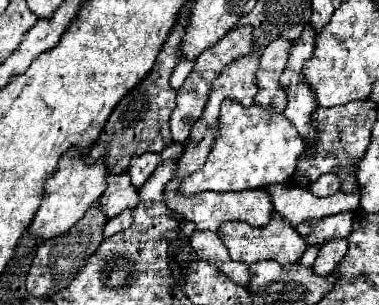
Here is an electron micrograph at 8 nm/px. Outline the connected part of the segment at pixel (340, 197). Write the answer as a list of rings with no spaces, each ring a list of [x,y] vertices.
[[[293,181],[265,189],[271,195],[275,211],[289,221],[291,227],[297,227],[303,221],[315,221],[359,207],[359,193],[347,195],[339,191],[331,197],[315,197],[309,189],[297,187]]]

